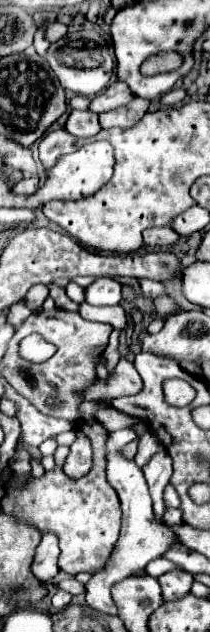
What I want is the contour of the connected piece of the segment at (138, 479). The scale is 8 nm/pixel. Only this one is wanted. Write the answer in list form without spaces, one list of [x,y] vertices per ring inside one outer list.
[[[119,429],[119,431],[107,433],[107,481],[117,491],[117,495],[121,499],[123,527],[121,527],[121,535],[111,551],[111,557],[107,559],[103,569],[99,569],[99,573],[95,573],[89,579],[85,589],[87,589],[87,605],[99,613],[109,613],[109,615],[117,615],[117,609],[109,595],[111,585],[115,585],[121,579],[141,573],[149,561],[163,557],[167,553],[167,549],[171,549],[171,545],[179,545],[179,537],[175,537],[175,533],[167,525],[163,525],[155,519],[155,511],[153,511],[153,503],[151,503],[151,497],[147,491],[143,471],[135,465],[133,459],[127,459],[123,455],[123,447],[129,441],[133,441],[135,437],[137,435],[131,429]]]

